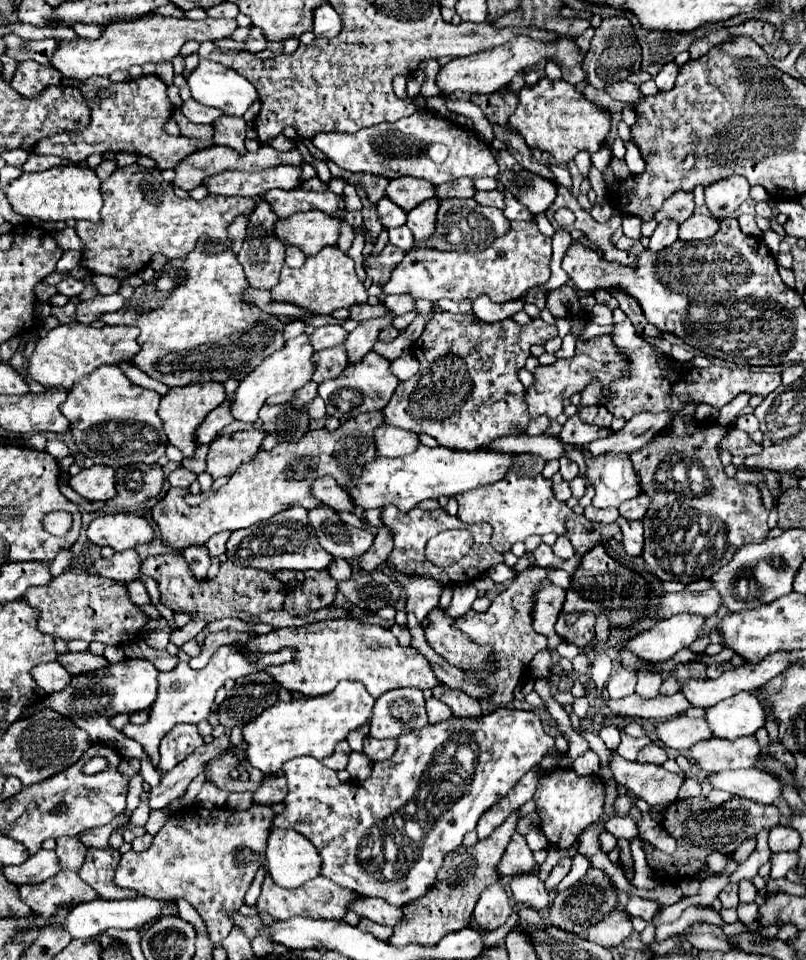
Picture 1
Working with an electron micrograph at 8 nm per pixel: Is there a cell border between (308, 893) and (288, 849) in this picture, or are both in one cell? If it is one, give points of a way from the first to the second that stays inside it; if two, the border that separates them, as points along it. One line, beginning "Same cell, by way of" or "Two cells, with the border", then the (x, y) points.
Two cells, with the border (268, 873), (275, 881), (275, 884), (288, 889), (300, 888), (303, 884), (309, 883), (309, 880), (317, 879), (317, 876), (321, 875)

